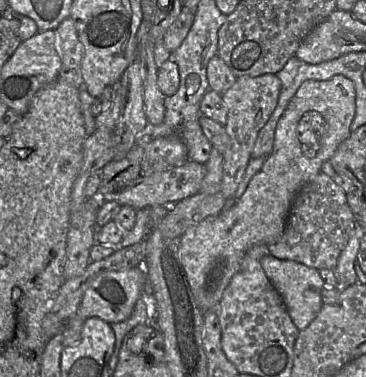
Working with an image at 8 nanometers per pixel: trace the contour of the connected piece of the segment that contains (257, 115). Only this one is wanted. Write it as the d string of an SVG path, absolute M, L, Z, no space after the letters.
M263 74L257 77L237 77L233 86L223 93L227 107L225 130L230 137L230 146L224 154L221 193L227 200L233 200L238 186L252 157L259 131L264 127L277 106L281 91L281 81L276 74Z

